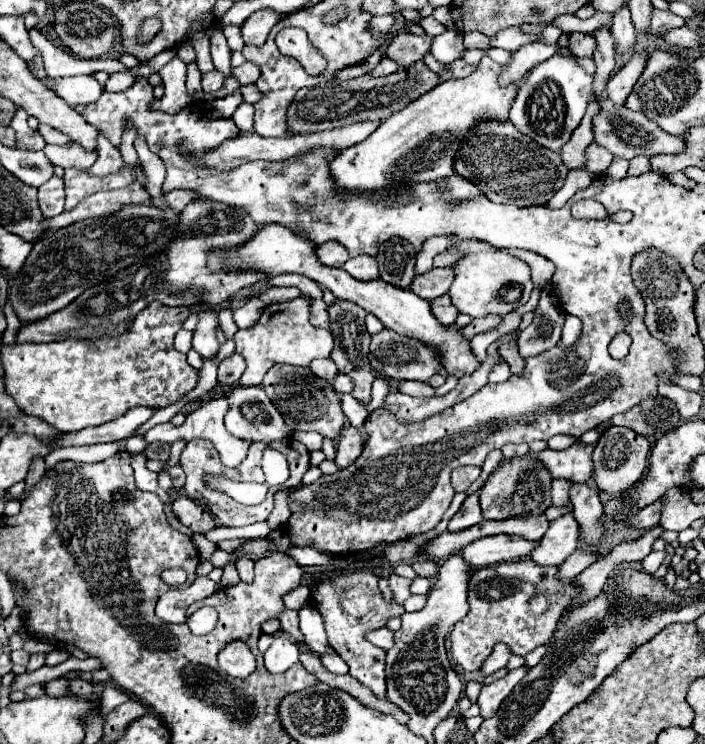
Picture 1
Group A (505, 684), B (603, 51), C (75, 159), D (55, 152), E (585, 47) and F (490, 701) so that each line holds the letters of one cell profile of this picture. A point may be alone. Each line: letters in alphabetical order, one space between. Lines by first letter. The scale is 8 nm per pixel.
A F
B
C D
E

